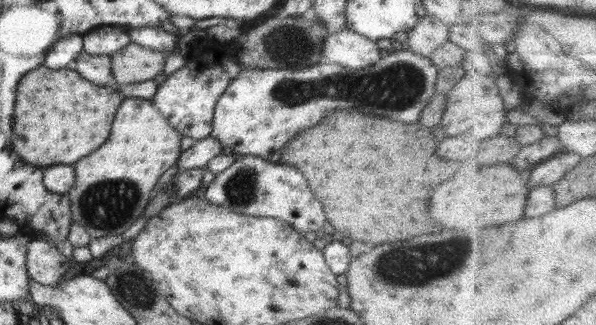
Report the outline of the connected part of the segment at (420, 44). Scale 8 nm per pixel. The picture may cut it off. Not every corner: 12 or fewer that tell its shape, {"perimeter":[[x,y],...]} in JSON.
{"perimeter":[[425,16],[405,48],[429,58],[448,42],[450,24]]}

